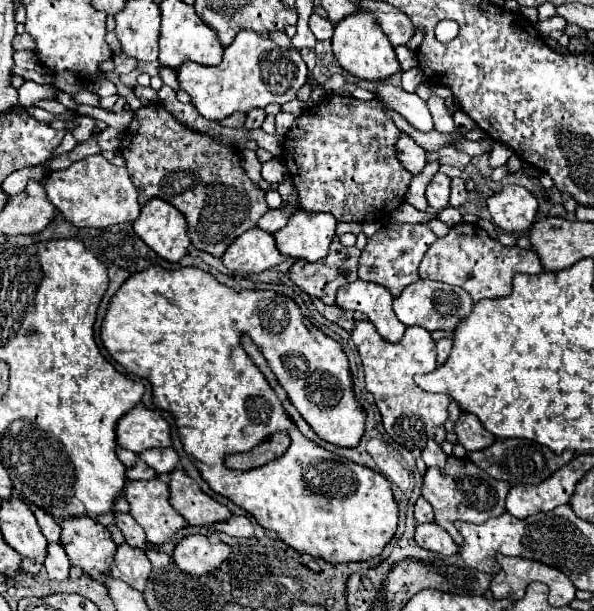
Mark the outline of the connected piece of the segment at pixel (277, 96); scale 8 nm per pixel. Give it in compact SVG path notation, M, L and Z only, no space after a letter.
M255 30L237 34L231 46L225 48L219 66L201 66L185 62L179 70L179 84L191 96L191 104L207 120L223 120L233 112L249 112L267 104L285 104L295 98L297 90L307 82L307 66L297 50L281 48L269 38L261 38Z

